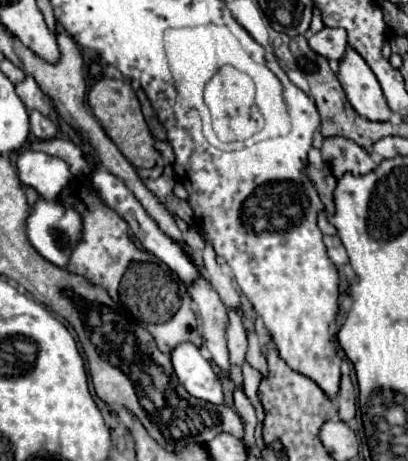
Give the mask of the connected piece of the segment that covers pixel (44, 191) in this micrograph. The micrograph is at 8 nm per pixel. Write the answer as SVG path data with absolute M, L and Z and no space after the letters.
M22 152L18 156L16 168L20 182L32 186L46 200L56 198L74 180L70 166L62 158L50 156L46 152Z

